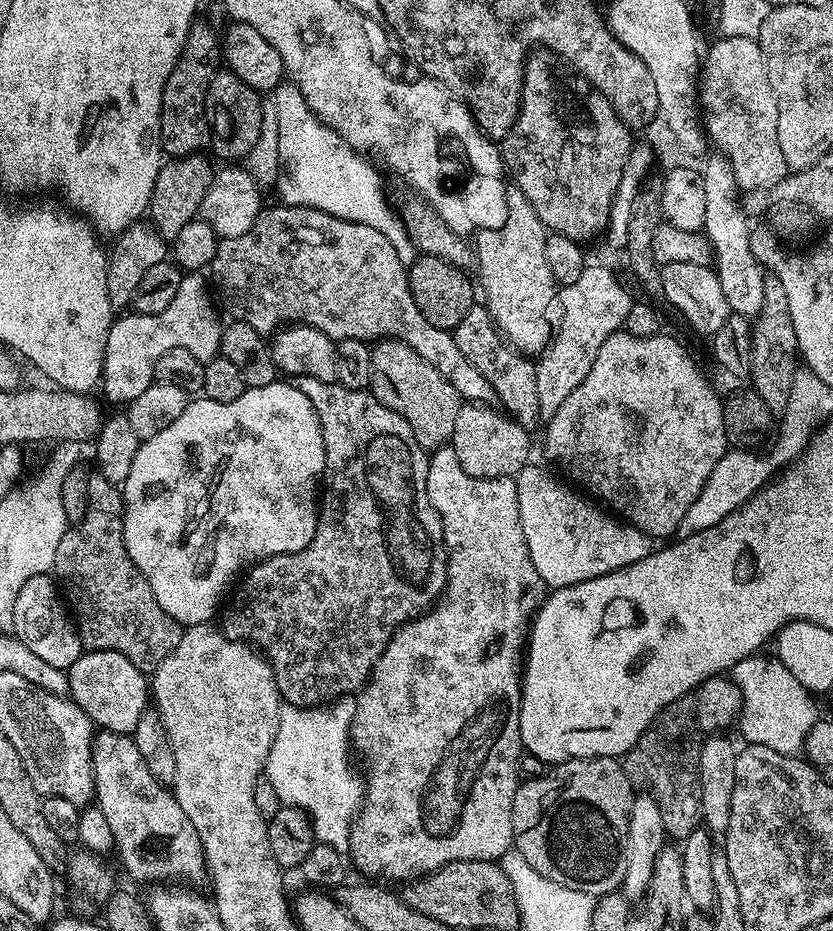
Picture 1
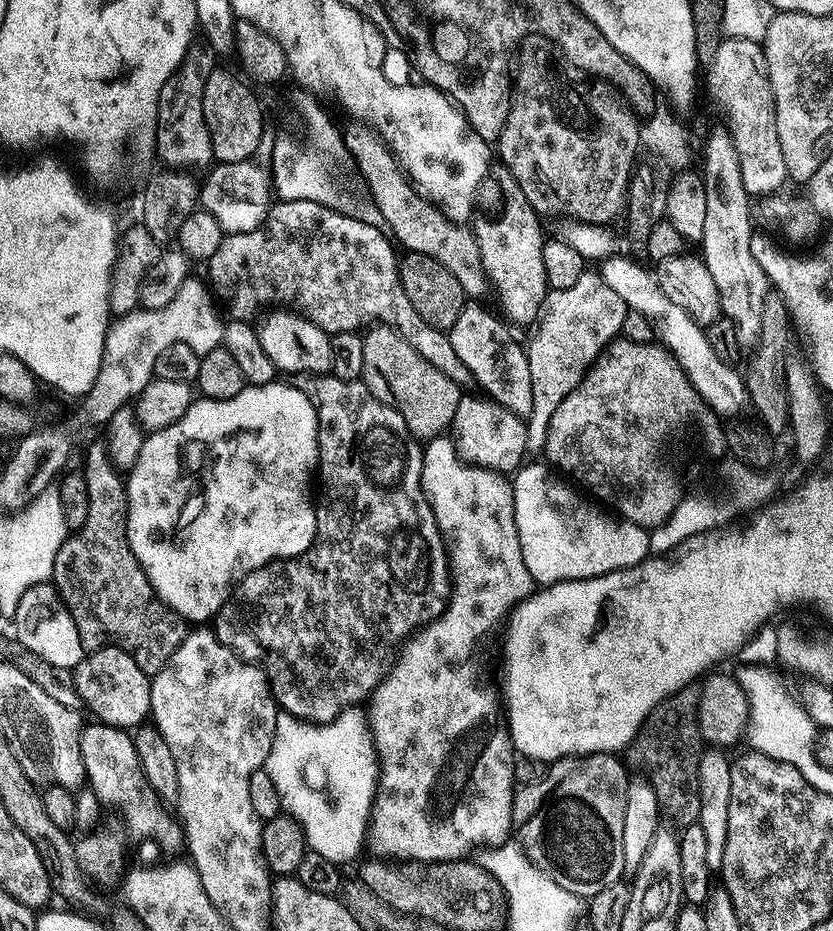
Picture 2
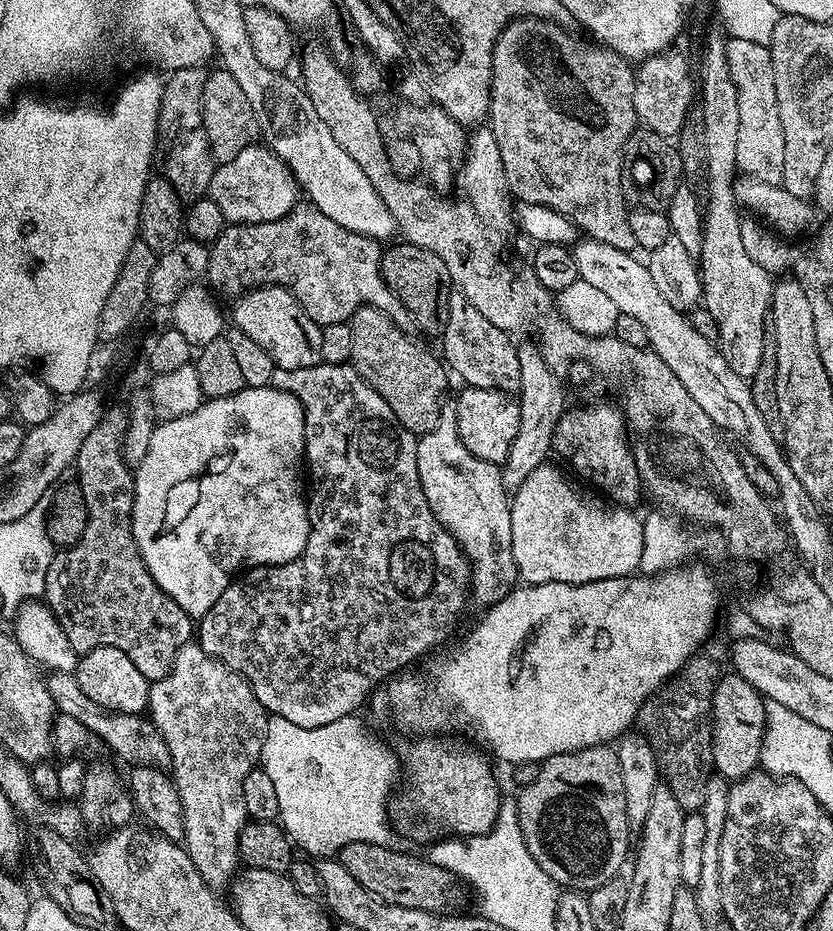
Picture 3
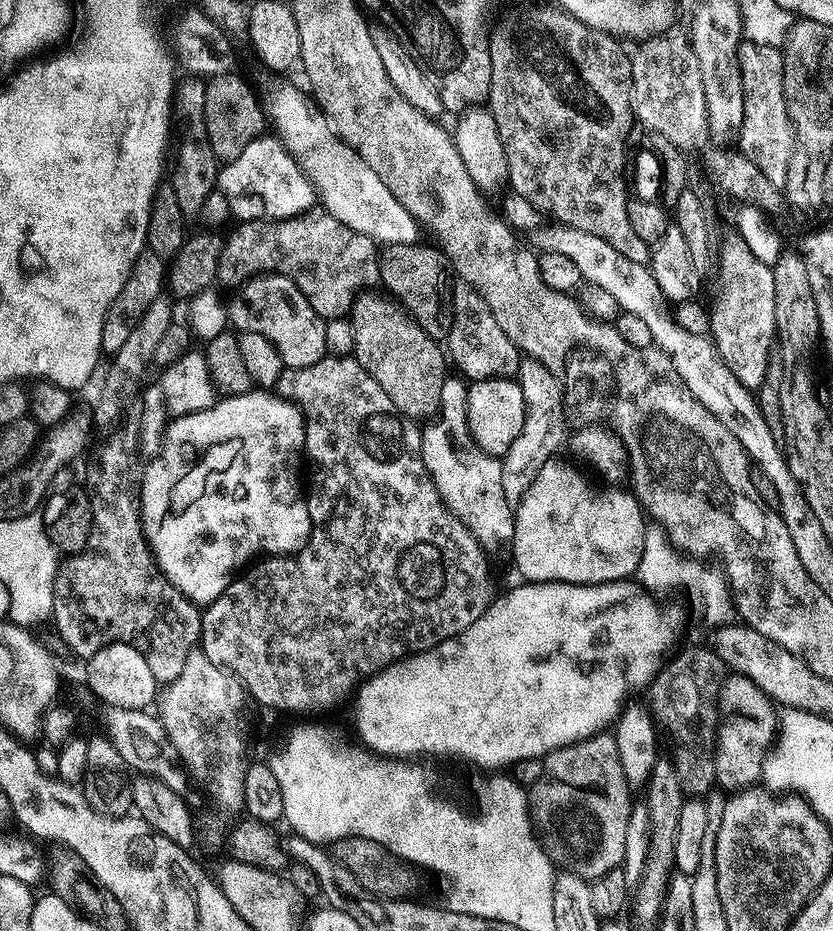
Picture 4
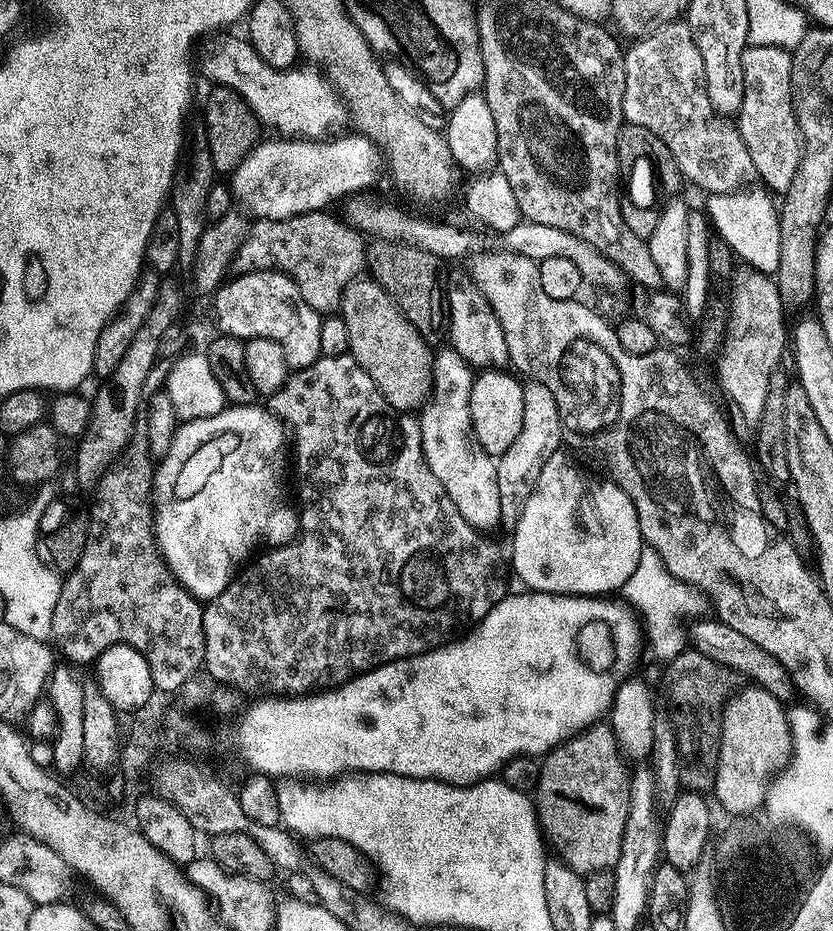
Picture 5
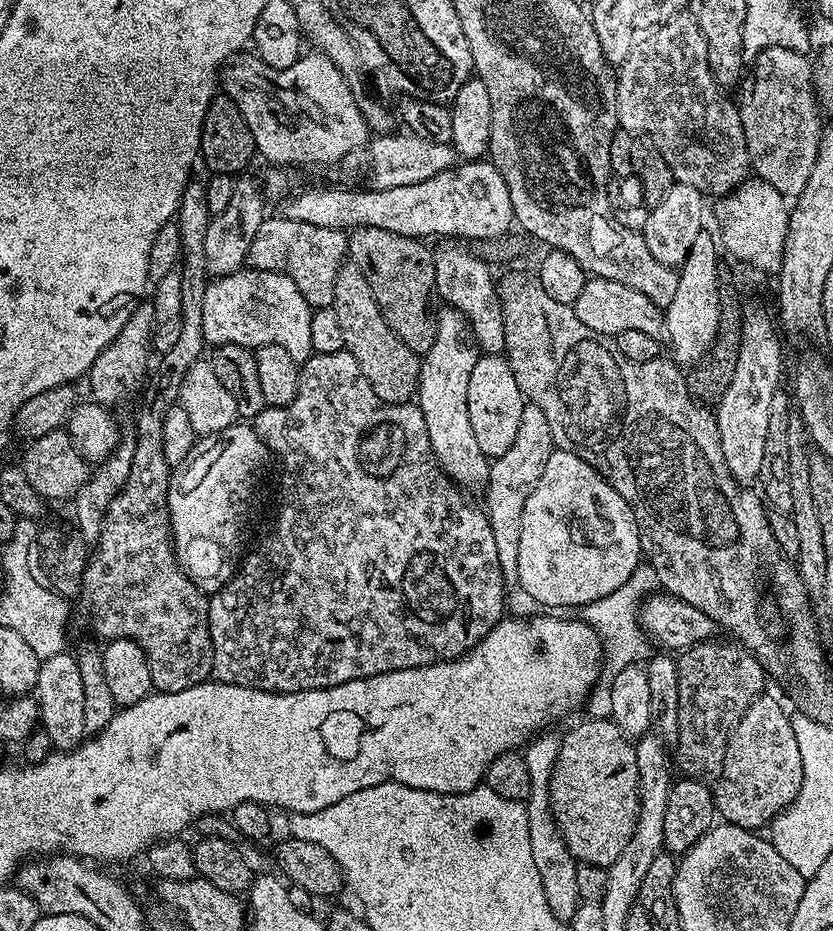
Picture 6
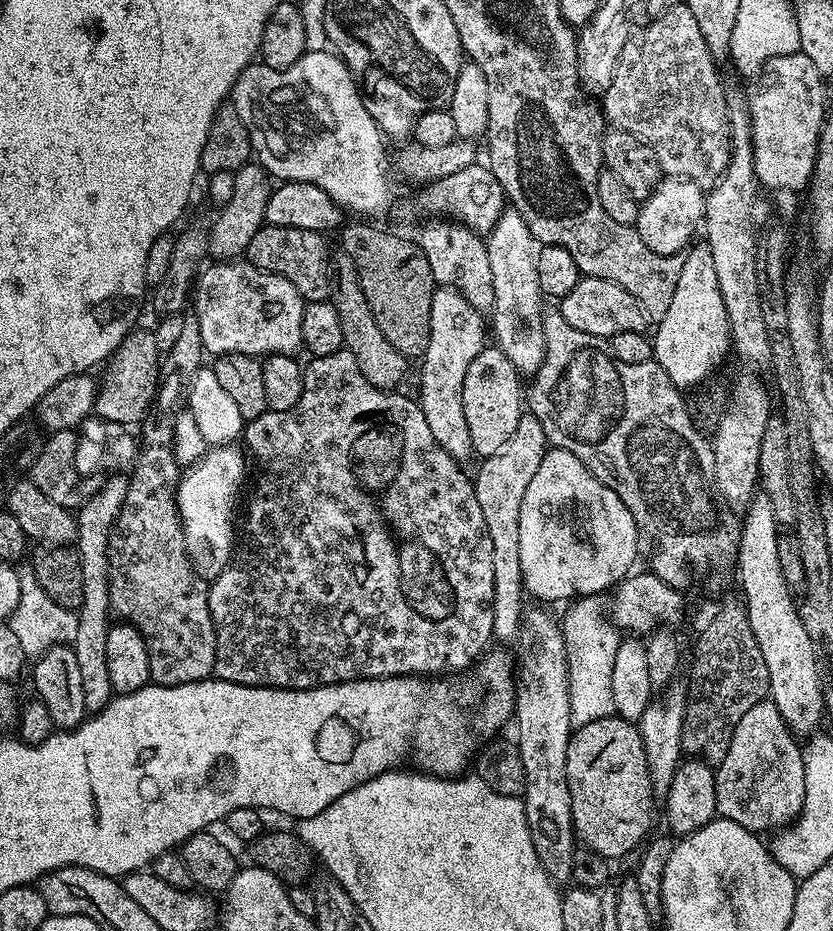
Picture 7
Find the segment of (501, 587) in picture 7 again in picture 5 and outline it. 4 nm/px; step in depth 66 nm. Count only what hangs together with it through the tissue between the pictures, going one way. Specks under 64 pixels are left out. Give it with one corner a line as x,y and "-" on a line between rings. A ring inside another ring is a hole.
525,383
522,430
519,432
518,438
514,438
514,446
510,446
510,450
506,450
506,454
502,454
496,460
500,524
503,527
508,527
508,530
515,529
530,494
536,489
536,480
540,476
542,466
546,466
546,458
561,451
560,439
565,439
565,436
558,408
554,406
554,398
547,395
540,384

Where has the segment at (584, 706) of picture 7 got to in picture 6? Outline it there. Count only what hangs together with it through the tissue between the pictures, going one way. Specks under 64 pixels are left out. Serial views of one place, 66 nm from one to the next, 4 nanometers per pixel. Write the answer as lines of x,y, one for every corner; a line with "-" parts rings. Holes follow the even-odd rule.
641,562
635,568
634,574
622,586
614,590
614,593
596,599
594,602
581,607
580,614
583,616
581,616
581,619
598,630
606,646
606,656
604,660
602,659
601,663
601,681
606,684
595,685
586,701
586,709
588,708
587,715
591,719
607,719
611,717
612,688
609,683
612,682
613,678
627,666
642,664
652,658
654,649
652,649
651,644
646,640
648,638
642,631
638,613
641,602
645,597
651,595
658,585
657,572
652,565
647,562

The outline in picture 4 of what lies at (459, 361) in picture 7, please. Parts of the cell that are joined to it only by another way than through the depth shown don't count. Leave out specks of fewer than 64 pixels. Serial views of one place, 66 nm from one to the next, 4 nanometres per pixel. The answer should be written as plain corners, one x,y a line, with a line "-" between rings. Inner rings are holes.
449,375
440,384
440,407
420,433
422,462
440,495
440,501
474,534
485,549
500,548
514,534
514,510
502,494
503,463
487,456
474,441
468,425
468,384
459,375

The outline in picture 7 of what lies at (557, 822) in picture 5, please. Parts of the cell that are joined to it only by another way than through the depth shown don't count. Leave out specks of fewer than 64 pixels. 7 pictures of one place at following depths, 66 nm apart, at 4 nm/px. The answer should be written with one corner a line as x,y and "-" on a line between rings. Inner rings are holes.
613,714
575,729
566,750
566,782
572,807
572,829
583,847
596,851
605,858
624,856
627,852
635,853
653,831
651,828
654,793
650,770
646,762
646,750
642,746
640,729
633,721

